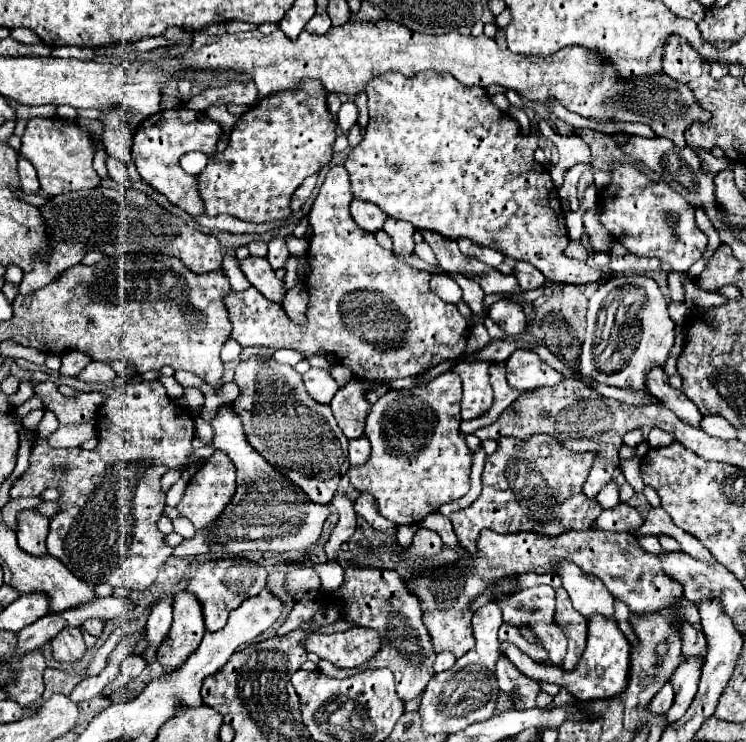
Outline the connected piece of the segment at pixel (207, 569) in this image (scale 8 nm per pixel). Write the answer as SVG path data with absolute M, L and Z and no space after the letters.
M218 559L218 561L208 561L200 565L196 575L188 581L186 591L200 601L206 631L220 631L226 625L228 613L232 609L240 607L242 601L246 601L248 597L254 597L256 591L266 587L266 577L268 577L266 569L254 561L232 565L232 559Z

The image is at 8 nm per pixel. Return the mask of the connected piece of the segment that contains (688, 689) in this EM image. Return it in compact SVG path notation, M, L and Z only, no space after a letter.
M686 661L684 665L680 665L672 677L670 677L670 683L674 687L674 703L672 707L664 713L664 719L666 719L666 725L672 725L674 721L678 721L688 705L692 703L694 695L696 695L696 689L698 689L698 677L700 677L700 665L704 661Z

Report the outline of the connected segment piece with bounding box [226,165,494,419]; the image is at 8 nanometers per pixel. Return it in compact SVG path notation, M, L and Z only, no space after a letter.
M334 165L322 187L320 193L312 205L312 211L308 215L310 227L314 231L310 239L308 249L308 265L310 273L304 279L306 291L310 295L308 309L306 309L306 321L302 325L294 323L280 303L266 299L258 289L250 287L242 293L230 293L228 295L228 313L232 321L232 339L236 339L242 347L272 347L272 349L296 349L304 353L304 357L314 355L318 351L332 353L342 365L348 365L356 379L360 381L380 381L388 383L400 377L414 377L430 367L436 367L444 361L454 361L452 367L454 373L460 375L464 397L461 399L462 419L476 419L484 415L492 407L492 385L490 385L490 361L474 359L470 361L470 353L466 353L468 347L468 321L462 317L456 309L456 305L442 301L438 295L430 291L430 275L426 271L418 271L410 267L408 263L402 263L396 259L392 251L386 251L378 245L372 233L364 233L360 229L348 211L348 205L352 201L350 185L348 185L348 173L342 165Z

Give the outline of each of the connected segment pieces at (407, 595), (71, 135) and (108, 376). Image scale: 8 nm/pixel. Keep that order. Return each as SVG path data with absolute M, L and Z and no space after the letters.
M348 567L344 571L342 587L330 597L344 607L344 621L354 621L356 625L372 627L382 637L382 651L366 663L364 669L390 669L396 681L396 693L402 701L416 699L434 675L436 651L432 639L422 621L422 607L418 597L410 593L406 583L396 571L390 569L364 569Z
M32 117L26 123L26 137L22 137L20 153L34 165L40 179L40 187L50 197L100 185L101 178L92 166L96 145L86 133L86 129L82 129L76 121L68 121L62 117Z
M100 361L88 363L88 367L84 367L82 373L78 375L78 379L86 381L86 383L90 383L90 381L94 381L94 383L98 383L98 381L102 381L102 383L112 383L114 377L116 377L116 371L114 371L110 365L100 363Z

